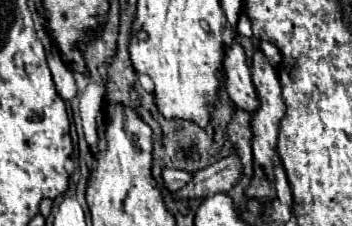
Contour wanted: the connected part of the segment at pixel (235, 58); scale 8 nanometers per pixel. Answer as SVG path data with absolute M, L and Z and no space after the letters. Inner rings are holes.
M234 36L234 42L232 42L230 50L226 52L226 58L222 64L226 70L226 90L230 90L228 96L232 98L232 102L238 108L246 110L248 114L254 114L258 110L260 102L256 96L256 88L252 84L252 76L250 76L250 68L246 64L244 50L238 44L236 36Z

